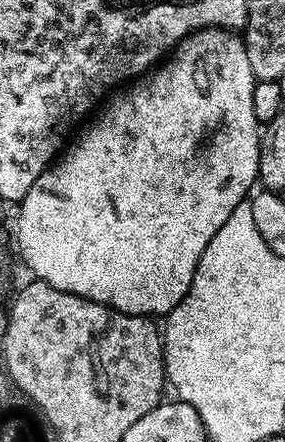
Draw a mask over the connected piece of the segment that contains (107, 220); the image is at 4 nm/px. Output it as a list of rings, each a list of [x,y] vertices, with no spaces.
[[[200,28],[198,32],[192,32],[175,45],[170,55],[154,71],[138,77],[122,90],[116,91],[110,97],[112,100],[107,105],[102,105],[103,113],[72,144],[70,141],[62,149],[58,159],[48,164],[37,182],[33,182],[29,194],[25,194],[25,198],[18,205],[19,252],[23,255],[24,262],[31,267],[30,275],[57,290],[84,296],[98,304],[108,304],[118,312],[148,318],[163,318],[172,312],[181,302],[181,298],[185,298],[193,282],[197,262],[201,262],[201,254],[205,254],[209,238],[213,238],[213,234],[217,234],[217,230],[225,226],[229,214],[237,210],[239,203],[248,199],[259,179],[257,158],[261,125],[257,114],[253,114],[253,90],[256,83],[253,70],[249,70],[249,54],[242,39],[234,31],[225,28]]]

